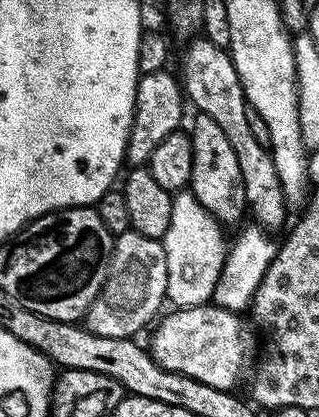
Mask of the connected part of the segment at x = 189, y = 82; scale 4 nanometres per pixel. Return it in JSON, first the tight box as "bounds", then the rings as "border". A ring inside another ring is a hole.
{"bounds":[179,37,285,232],"border":[[[193,37],[186,43],[189,44],[181,55],[179,70],[183,94],[192,106],[193,103],[197,106],[200,114],[211,117],[211,121],[223,129],[227,141],[231,141],[231,149],[235,149],[235,157],[239,160],[239,173],[243,177],[247,211],[257,218],[254,219],[256,226],[270,232],[277,231],[285,223],[285,192],[281,190],[281,179],[277,175],[270,148],[260,143],[255,133],[251,133],[250,108],[245,102],[245,90],[233,59],[226,48],[216,47],[204,37]]]}

